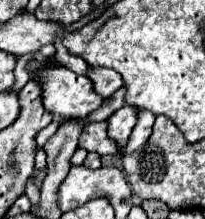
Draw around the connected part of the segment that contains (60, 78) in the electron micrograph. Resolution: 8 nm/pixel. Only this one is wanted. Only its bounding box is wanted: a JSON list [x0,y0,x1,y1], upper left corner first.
[29,61,103,119]

